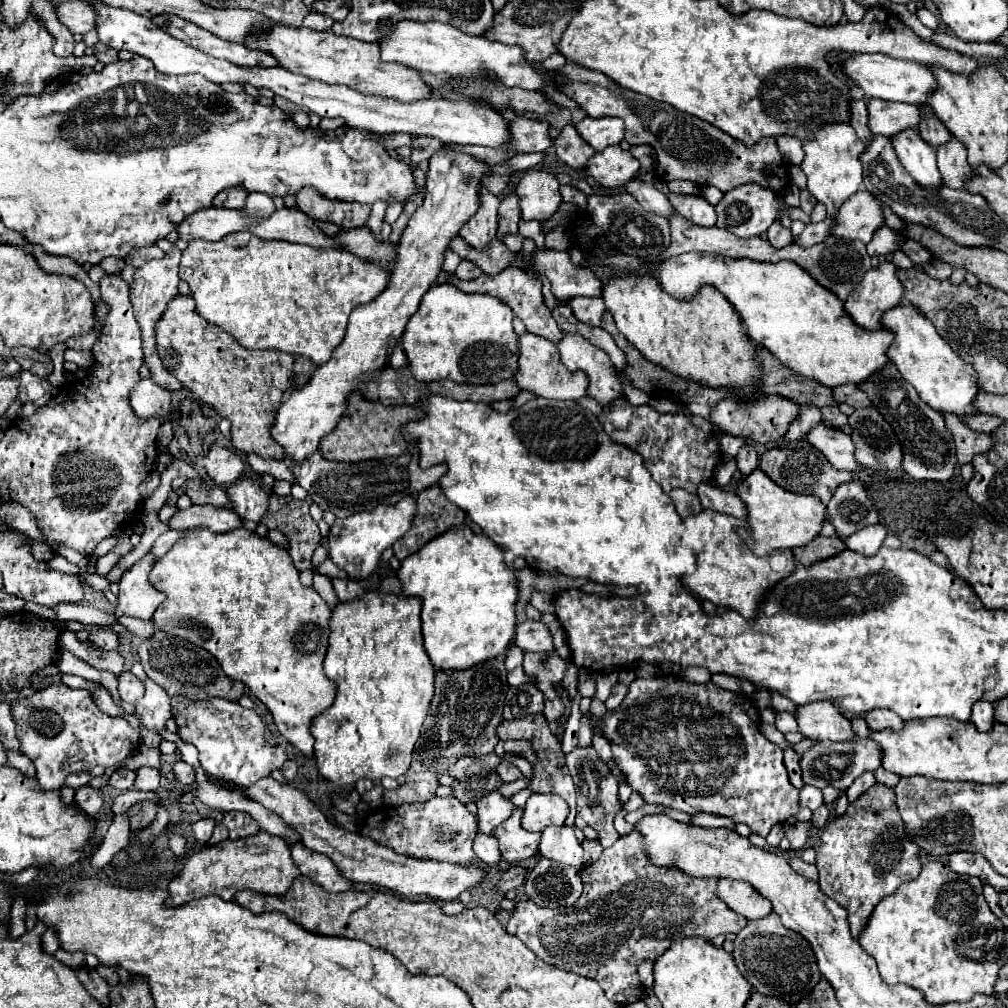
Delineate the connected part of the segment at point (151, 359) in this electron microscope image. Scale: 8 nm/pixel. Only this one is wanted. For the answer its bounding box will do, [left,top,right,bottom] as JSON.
[130,246,182,390]

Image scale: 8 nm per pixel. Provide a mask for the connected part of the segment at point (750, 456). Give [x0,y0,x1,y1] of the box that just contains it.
[736,446,758,476]

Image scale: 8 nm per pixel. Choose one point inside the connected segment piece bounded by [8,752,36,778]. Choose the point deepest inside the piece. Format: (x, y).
(23, 764)

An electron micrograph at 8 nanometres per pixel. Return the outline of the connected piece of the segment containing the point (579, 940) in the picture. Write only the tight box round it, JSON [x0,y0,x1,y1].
[506,834,746,1004]

